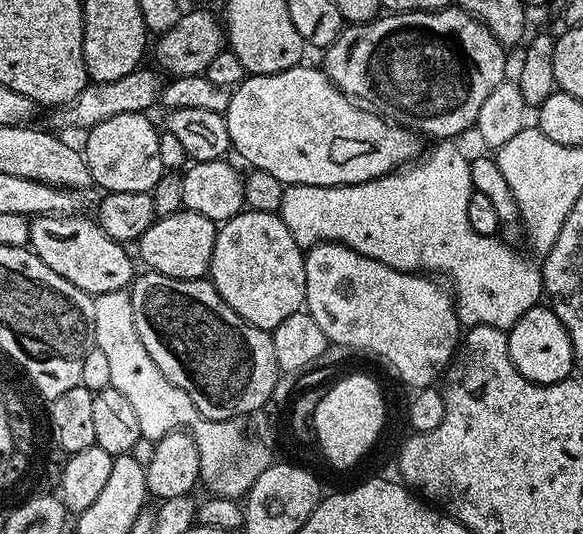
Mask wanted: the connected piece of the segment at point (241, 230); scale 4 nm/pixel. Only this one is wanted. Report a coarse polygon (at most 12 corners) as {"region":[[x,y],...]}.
{"region":[[274,211],[216,230],[209,278],[274,331],[307,301],[304,248]]}

